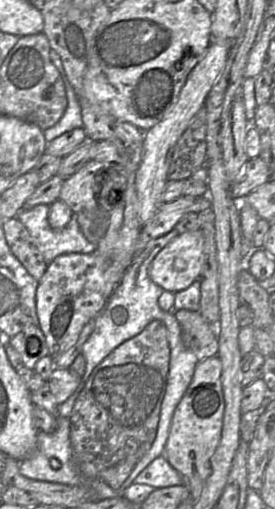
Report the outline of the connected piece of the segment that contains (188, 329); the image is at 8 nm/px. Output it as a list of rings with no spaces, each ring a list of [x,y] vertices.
[[[175,311],[184,343],[197,357],[198,361],[216,356],[218,353],[217,325],[207,322],[200,311]]]

